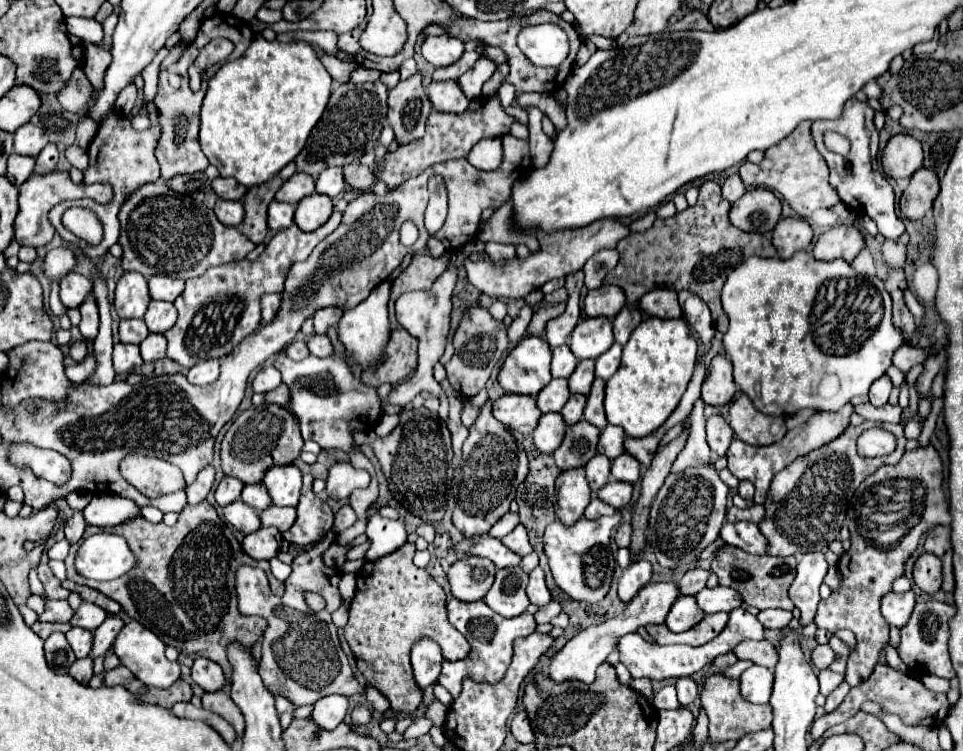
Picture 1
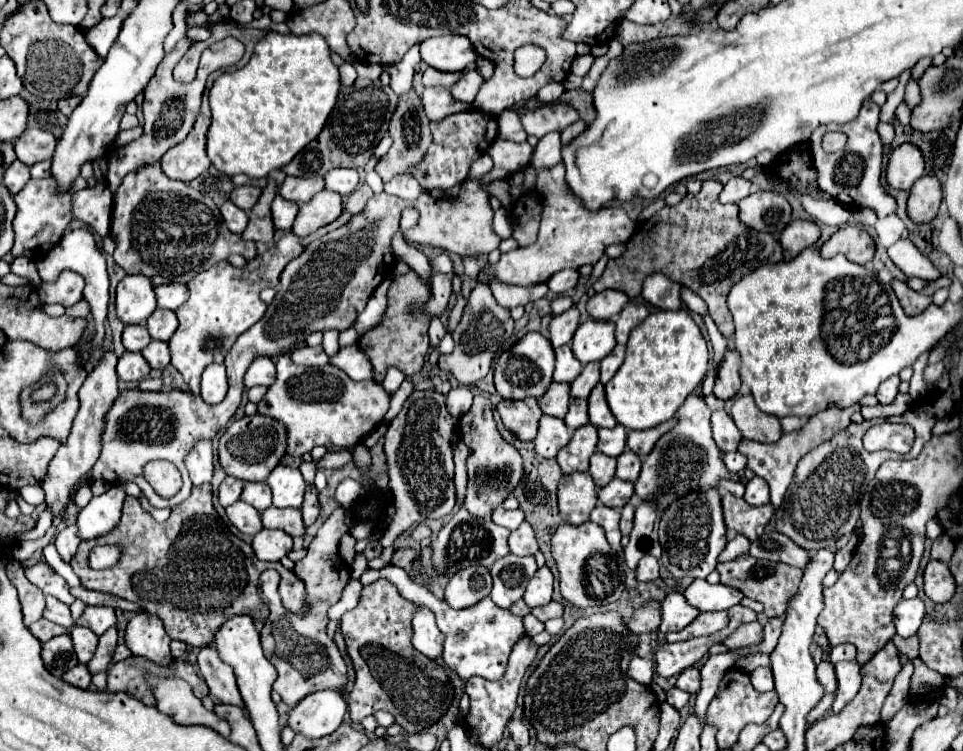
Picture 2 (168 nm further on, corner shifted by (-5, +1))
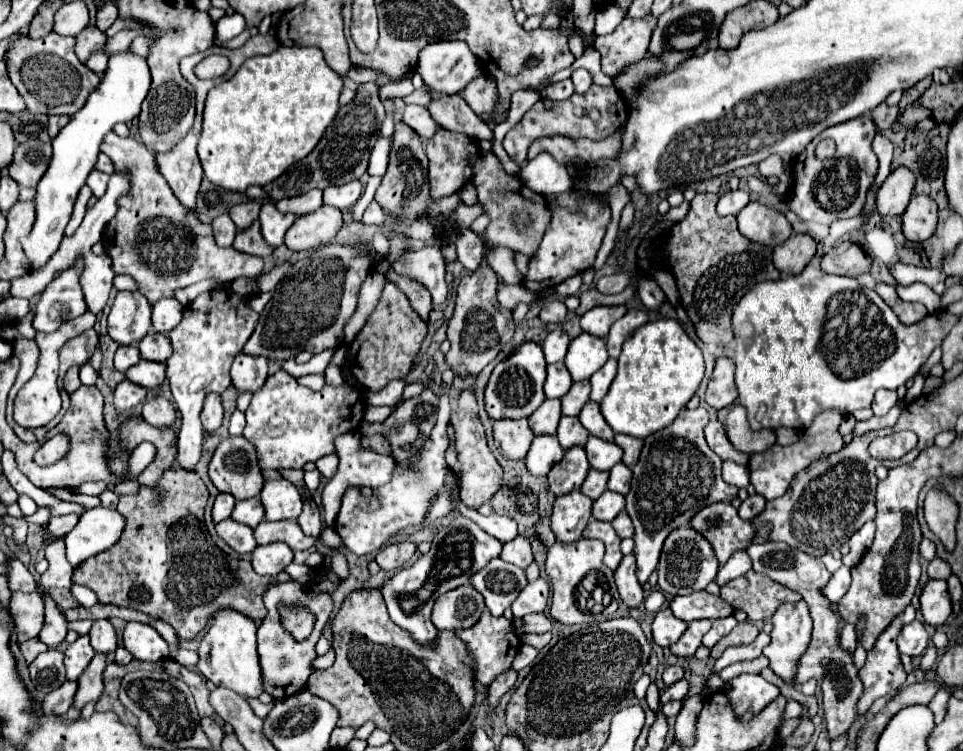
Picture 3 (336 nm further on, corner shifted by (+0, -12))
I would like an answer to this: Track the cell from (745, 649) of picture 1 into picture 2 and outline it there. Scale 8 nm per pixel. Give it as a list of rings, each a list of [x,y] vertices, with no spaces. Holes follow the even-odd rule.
[[[755,621],[755,623],[743,623],[733,635],[729,635],[729,639],[723,641],[723,645],[727,645],[729,649],[743,649],[759,645],[761,639],[763,639],[763,627]]]

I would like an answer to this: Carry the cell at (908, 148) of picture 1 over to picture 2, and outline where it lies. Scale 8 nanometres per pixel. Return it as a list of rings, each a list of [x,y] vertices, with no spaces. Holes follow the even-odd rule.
[[[901,143],[891,151],[887,163],[887,183],[893,189],[909,191],[913,183],[923,175],[923,155],[913,143]]]

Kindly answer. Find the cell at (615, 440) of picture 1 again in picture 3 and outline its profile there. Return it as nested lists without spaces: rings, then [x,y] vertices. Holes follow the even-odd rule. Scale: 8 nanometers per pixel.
[[[594,436],[588,438],[586,454],[588,454],[590,466],[596,470],[610,470],[614,464],[618,464],[622,460],[622,452],[620,452],[618,444],[606,442],[606,440],[600,440]]]

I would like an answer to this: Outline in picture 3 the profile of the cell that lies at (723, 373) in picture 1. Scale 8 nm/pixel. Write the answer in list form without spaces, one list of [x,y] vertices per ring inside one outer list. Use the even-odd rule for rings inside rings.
[[[718,358],[714,372],[708,380],[706,388],[706,402],[720,410],[730,404],[734,404],[738,398],[736,386],[734,386],[734,362],[730,358]]]

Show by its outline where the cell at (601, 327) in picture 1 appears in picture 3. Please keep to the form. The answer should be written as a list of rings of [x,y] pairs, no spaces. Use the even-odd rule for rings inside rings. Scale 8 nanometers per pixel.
[[[582,332],[578,338],[570,342],[568,354],[564,358],[566,368],[570,370],[574,380],[590,378],[598,368],[602,368],[608,360],[606,344],[602,338]]]

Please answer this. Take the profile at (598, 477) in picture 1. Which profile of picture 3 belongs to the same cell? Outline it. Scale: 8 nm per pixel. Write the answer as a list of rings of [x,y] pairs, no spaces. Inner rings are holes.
[[[590,468],[584,484],[580,486],[580,492],[584,492],[588,498],[596,500],[606,490],[606,484],[608,484],[608,472],[600,472],[600,470]]]

